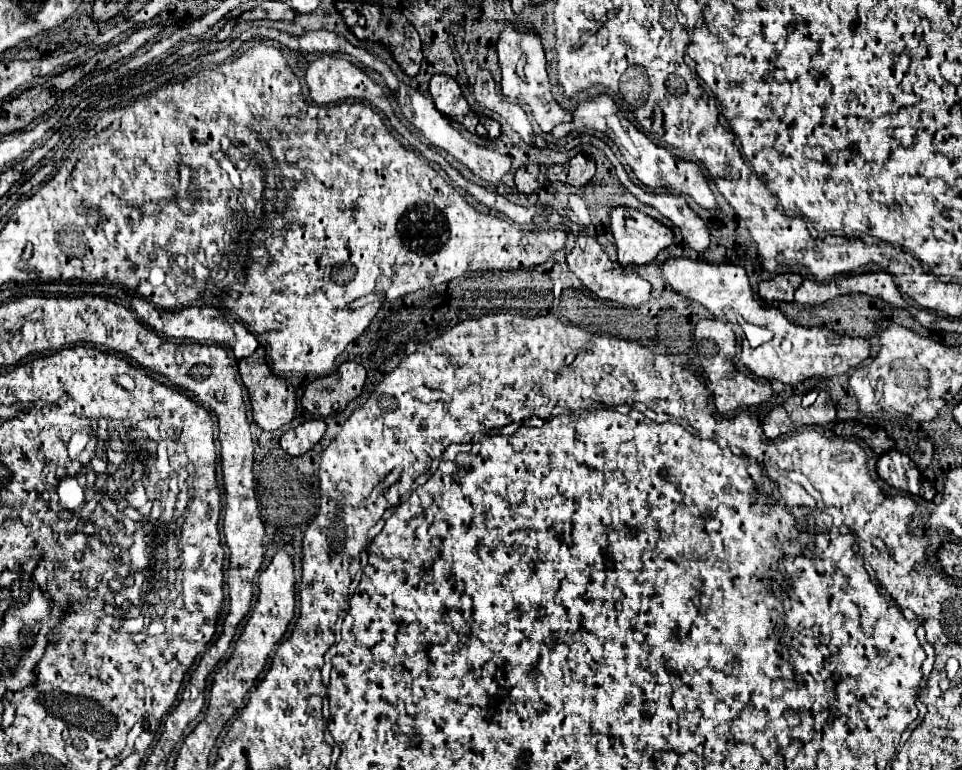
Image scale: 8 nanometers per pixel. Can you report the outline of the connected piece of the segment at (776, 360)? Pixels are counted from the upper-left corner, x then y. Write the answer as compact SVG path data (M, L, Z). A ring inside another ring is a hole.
M672 257L664 261L662 275L676 293L702 303L708 311L712 311L714 317L718 317L724 309L732 309L740 317L744 317L746 323L762 325L774 333L772 341L764 343L762 347L746 347L740 353L740 363L758 377L770 377L786 385L796 385L808 377L842 375L858 367L870 355L870 343L862 337L840 337L826 327L792 325L776 307L770 307L766 303L760 305L746 279L744 267L692 261L688 257Z

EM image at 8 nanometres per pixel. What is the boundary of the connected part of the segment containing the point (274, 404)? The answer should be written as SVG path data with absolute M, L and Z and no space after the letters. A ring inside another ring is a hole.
M258 347L250 357L244 357L238 361L238 371L240 371L240 377L242 377L242 383L244 387L248 389L248 395L250 395L250 403L252 403L252 419L264 429L264 431L276 431L280 429L282 425L290 423L294 419L294 413L296 413L296 393L294 393L294 387L290 383L286 383L284 379L276 377L268 365L266 365L266 359L264 359L264 349Z

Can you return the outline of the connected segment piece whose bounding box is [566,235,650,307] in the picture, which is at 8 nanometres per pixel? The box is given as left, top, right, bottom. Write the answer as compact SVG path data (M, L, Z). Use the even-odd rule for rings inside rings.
M580 235L576 239L574 249L566 257L570 271L582 281L584 287L594 291L602 299L612 299L624 307L638 307L648 301L650 297L650 283L638 277L634 271L626 273L618 263L610 261L610 257L604 253L604 249L598 245L598 241L590 235Z

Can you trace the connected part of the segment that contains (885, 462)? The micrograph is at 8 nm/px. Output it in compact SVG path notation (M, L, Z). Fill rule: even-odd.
M888 451L878 459L878 475L888 485L908 491L912 495L918 495L926 501L934 497L934 485L930 485L928 479L922 477L922 473L912 465L912 459L908 455L902 455L900 451Z

